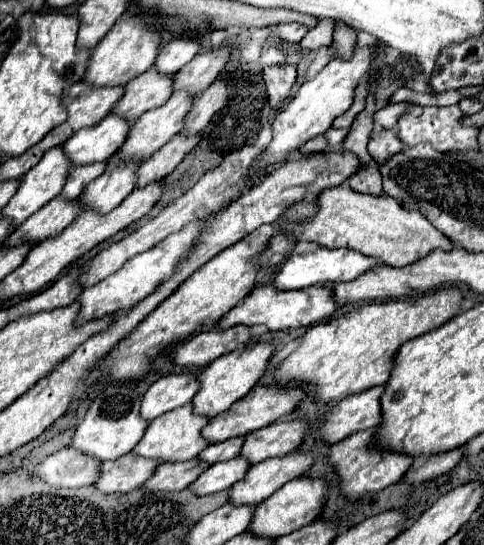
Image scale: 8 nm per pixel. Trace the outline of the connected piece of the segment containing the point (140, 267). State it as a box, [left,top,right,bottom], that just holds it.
[75,221,205,325]

